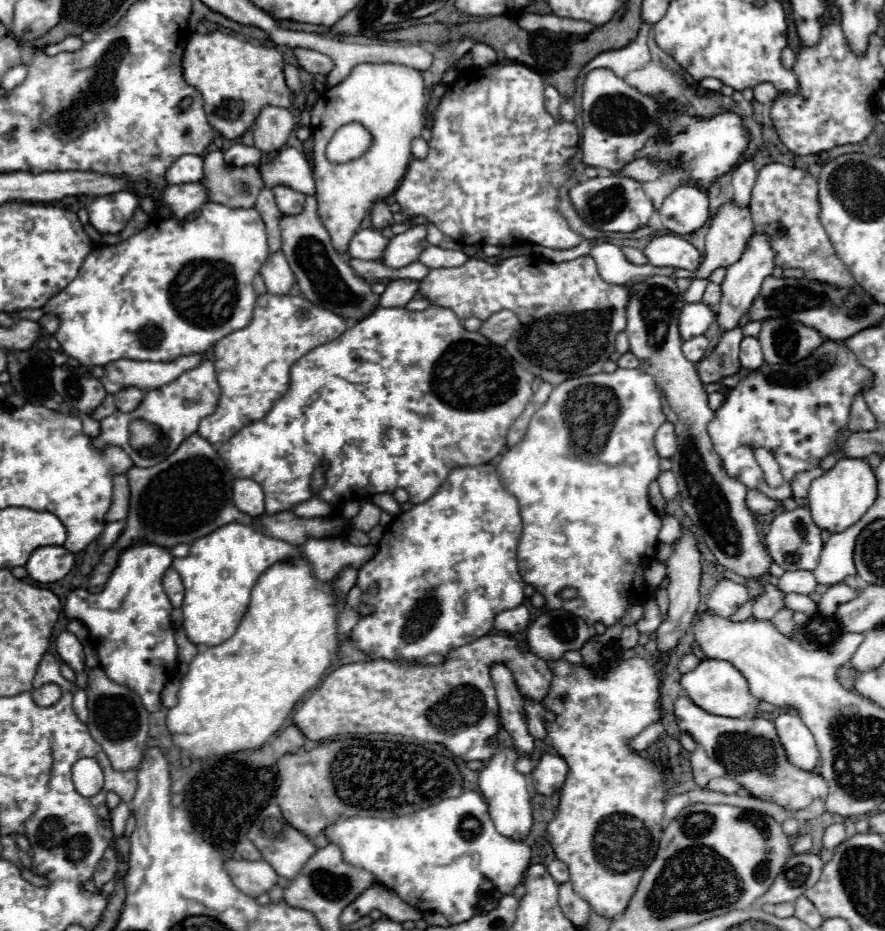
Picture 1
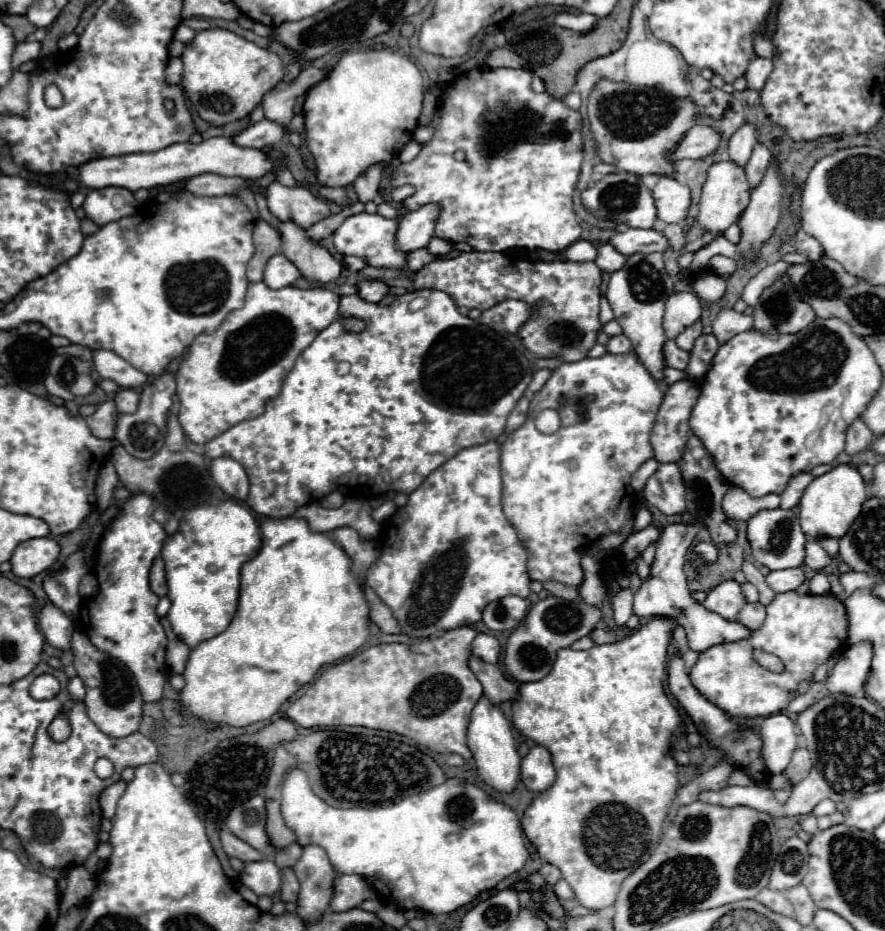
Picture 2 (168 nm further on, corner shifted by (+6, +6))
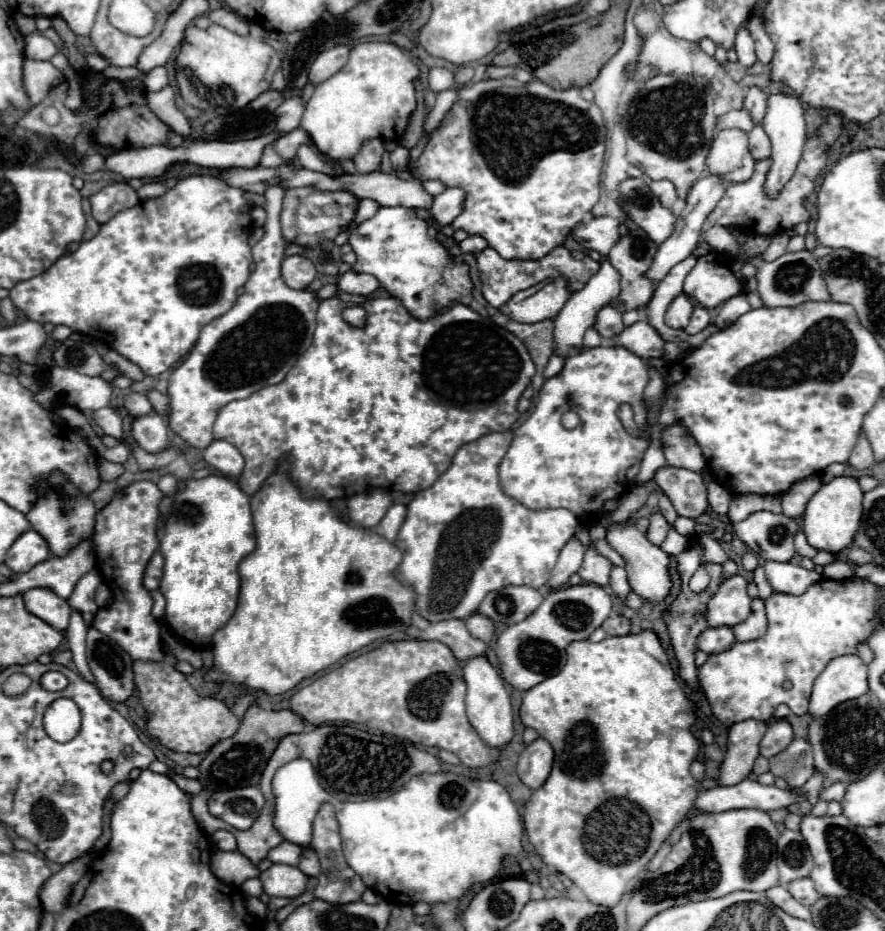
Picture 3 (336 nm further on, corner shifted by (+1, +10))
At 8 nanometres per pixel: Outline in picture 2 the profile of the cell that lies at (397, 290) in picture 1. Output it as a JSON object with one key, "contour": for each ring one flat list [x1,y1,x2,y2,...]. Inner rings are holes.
{"contour":[[365,280,365,282,359,282,357,288,359,288,359,296,365,302,381,302,389,292,389,286,381,280]]}

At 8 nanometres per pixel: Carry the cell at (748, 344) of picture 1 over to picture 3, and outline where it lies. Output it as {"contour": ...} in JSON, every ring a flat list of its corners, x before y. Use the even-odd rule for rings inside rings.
{"contour":[[742,292,742,294,730,298,726,304,722,304,722,308,720,308,718,316,716,316,716,326,726,328,726,326,734,324,746,312,750,312,750,304,748,304,746,294]]}

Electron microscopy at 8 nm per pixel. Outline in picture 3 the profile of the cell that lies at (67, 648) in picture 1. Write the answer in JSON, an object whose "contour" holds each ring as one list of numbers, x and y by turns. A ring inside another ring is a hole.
{"contour":[[32,588,22,594,22,600,24,600,24,606,28,612,42,618,50,626,54,626,58,630,68,628,72,608,68,606,66,600,58,598,50,588]]}

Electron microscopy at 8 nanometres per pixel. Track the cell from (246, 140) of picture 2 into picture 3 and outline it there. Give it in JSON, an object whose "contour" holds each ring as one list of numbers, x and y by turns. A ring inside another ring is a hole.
{"contour":[[296,94,296,96,286,98,286,100,282,102,282,106,278,106,276,130,290,132,290,130,298,128,298,126,300,126,300,120,302,120,302,114,304,114,302,94]]}

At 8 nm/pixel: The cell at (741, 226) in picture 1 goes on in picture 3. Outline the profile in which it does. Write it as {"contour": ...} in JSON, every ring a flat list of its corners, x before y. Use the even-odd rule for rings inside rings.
{"contour":[[724,128,716,134,710,156,710,174,722,174,726,182,744,182,754,172,754,158,748,150,748,136,738,128]]}

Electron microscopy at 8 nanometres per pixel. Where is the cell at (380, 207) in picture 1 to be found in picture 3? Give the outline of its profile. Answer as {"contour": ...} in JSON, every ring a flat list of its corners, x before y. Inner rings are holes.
{"contour":[[372,138,372,140,366,140,358,154,354,156,354,164,356,164,356,170,362,172,362,174,368,174,376,168,380,168,380,160,382,160,382,154,384,154,384,144,380,138]]}

